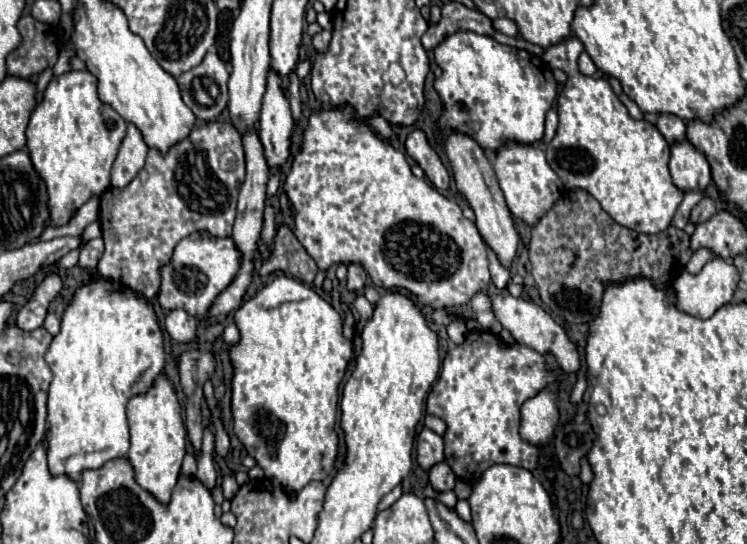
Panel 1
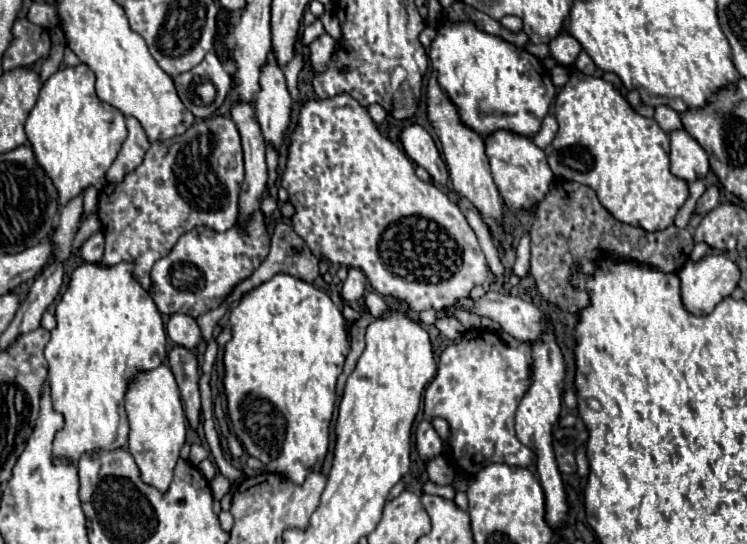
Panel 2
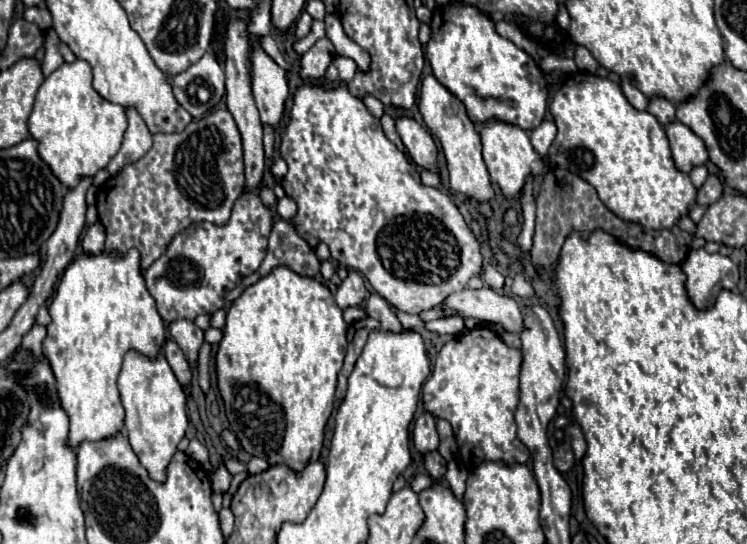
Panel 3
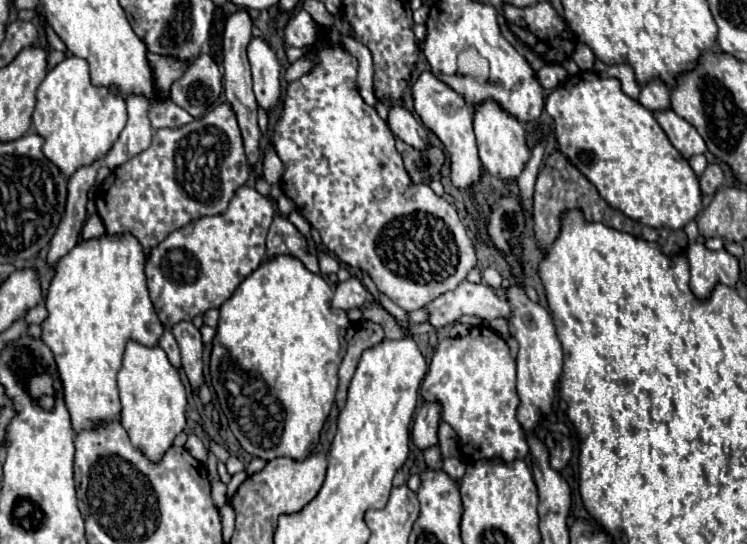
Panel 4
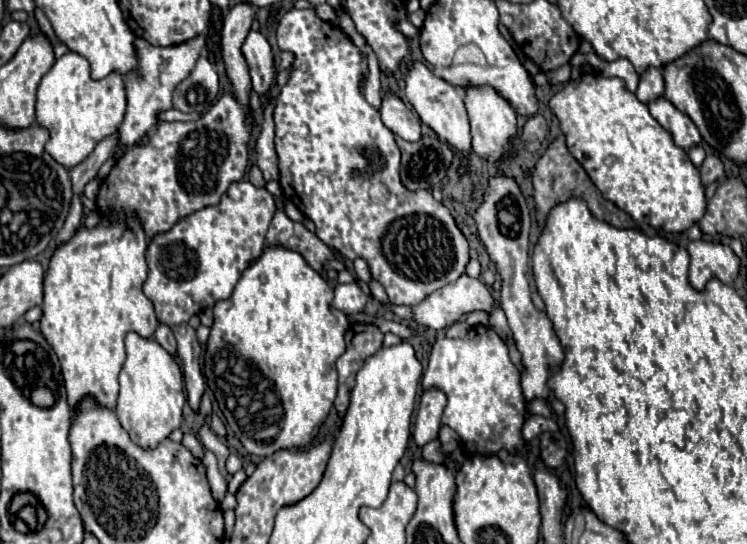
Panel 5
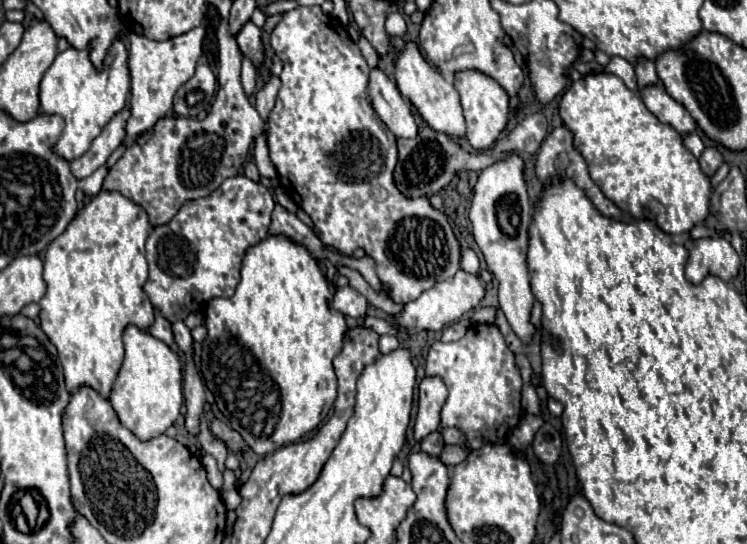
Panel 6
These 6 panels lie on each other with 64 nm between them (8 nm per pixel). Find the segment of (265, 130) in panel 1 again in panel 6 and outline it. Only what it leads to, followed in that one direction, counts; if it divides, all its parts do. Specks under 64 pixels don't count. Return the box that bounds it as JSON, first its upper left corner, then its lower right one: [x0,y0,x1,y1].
[236,22,264,68]

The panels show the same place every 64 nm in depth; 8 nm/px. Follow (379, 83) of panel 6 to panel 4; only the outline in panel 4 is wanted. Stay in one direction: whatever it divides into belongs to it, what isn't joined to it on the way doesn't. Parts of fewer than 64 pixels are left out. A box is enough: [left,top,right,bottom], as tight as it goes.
[388,104,430,150]

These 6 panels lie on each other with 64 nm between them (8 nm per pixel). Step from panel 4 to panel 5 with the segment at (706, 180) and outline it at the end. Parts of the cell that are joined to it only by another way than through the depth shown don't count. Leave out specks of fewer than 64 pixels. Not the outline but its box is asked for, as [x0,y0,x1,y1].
[700,156,724,186]

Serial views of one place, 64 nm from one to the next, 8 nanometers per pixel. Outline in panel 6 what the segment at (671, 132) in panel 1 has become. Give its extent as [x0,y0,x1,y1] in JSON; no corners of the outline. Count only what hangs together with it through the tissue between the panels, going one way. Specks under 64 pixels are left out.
[636,60,660,90]

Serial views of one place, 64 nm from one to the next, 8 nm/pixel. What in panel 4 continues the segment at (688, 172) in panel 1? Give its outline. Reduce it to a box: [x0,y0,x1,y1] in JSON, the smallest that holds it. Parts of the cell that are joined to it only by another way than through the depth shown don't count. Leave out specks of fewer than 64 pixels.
[654,112,706,160]

